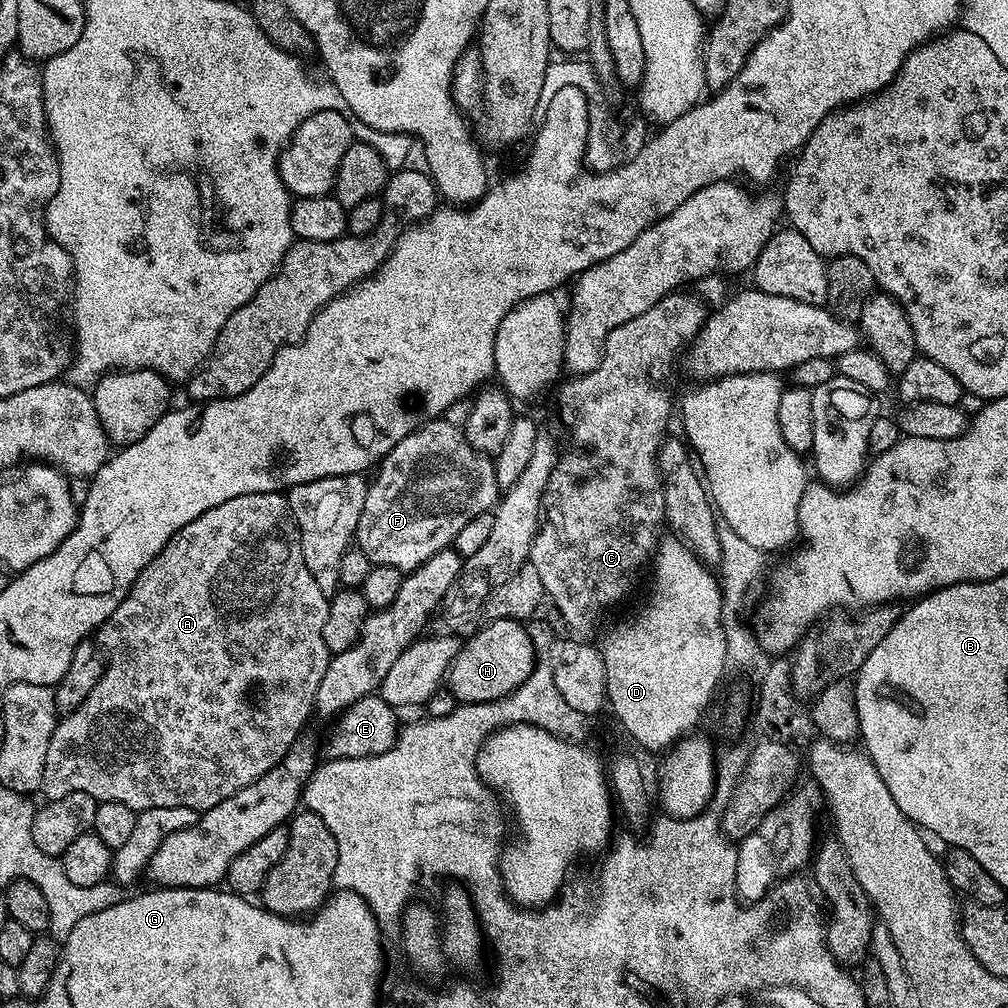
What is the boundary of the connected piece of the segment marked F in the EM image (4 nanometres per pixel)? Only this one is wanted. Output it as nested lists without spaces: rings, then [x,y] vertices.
[[[448,418],[426,420],[406,434],[398,446],[388,451],[375,472],[376,477],[371,477],[368,486],[354,540],[373,566],[396,567],[403,574],[422,566],[434,558],[434,554],[445,551],[458,530],[462,530],[470,518],[478,518],[478,514],[489,511],[502,492],[496,481],[493,457],[485,452],[476,452],[463,431],[457,425],[455,428]]]

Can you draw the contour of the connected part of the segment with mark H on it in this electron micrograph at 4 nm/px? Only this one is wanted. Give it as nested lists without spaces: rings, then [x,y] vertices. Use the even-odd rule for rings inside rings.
[[[489,620],[481,632],[465,639],[460,646],[460,653],[454,658],[446,677],[447,687],[452,689],[460,704],[490,702],[508,696],[534,670],[538,663],[536,647],[527,627],[518,620]]]

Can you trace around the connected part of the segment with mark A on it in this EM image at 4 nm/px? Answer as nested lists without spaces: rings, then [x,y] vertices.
[[[284,492],[242,494],[238,498],[230,498],[230,502],[222,502],[222,506],[206,510],[206,514],[182,526],[182,530],[170,538],[168,547],[146,565],[128,591],[128,597],[98,630],[98,643],[106,657],[104,673],[90,698],[86,698],[78,710],[57,719],[46,750],[43,795],[46,794],[48,800],[57,800],[71,792],[85,792],[97,802],[122,802],[122,806],[130,806],[137,814],[158,806],[186,806],[203,814],[238,790],[250,786],[250,782],[262,778],[262,774],[272,769],[273,764],[278,763],[301,739],[304,723],[314,716],[318,686],[330,659],[322,638],[329,599],[329,593],[323,592],[318,582],[314,582],[314,574],[306,570],[300,529],[296,527],[296,519],[288,508],[288,497]]]

